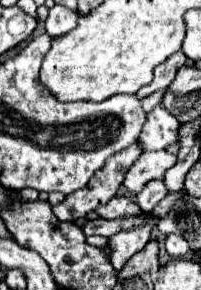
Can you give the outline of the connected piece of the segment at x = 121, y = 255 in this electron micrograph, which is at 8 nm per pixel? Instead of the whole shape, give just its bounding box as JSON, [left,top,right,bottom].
[108,218,160,270]

